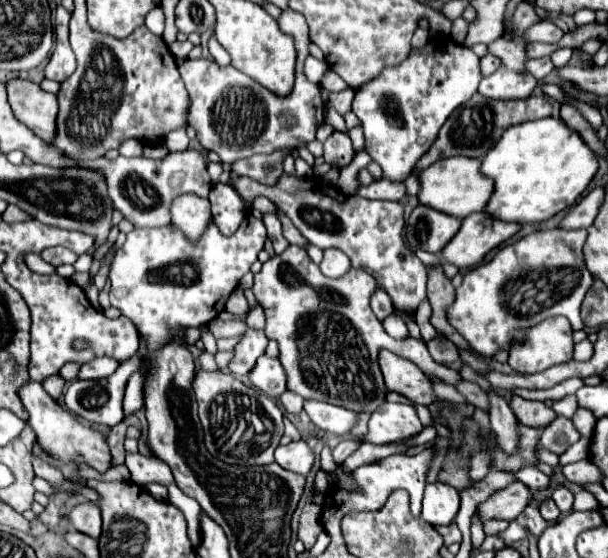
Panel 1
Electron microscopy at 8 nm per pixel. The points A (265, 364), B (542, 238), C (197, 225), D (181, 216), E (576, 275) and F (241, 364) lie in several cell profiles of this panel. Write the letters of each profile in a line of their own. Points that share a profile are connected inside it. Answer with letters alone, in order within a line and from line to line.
A
B E
C D
F

